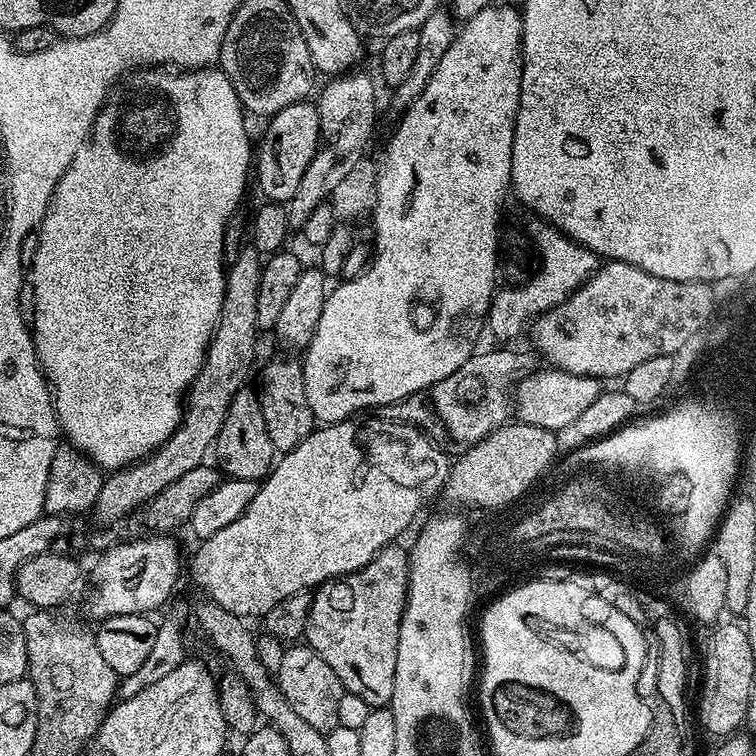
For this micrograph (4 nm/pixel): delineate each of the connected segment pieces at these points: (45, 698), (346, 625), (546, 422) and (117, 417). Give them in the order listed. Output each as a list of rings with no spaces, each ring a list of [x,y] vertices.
[[[37,608],[29,613],[22,620],[28,651],[26,676],[36,691],[40,748],[52,744],[52,740],[72,740],[72,744],[76,740],[91,741],[117,699],[118,675],[102,658],[95,631],[79,628],[56,610]]]
[[[400,546],[384,548],[362,570],[352,572],[349,576],[339,576],[336,580],[328,580],[315,589],[312,596],[303,639],[326,662],[326,666],[338,674],[345,692],[366,698],[372,709],[387,708],[392,703],[394,670],[398,666],[398,638],[407,601],[408,552],[400,549]]]
[[[551,366],[545,367],[545,372],[533,370],[519,381],[520,384],[514,388],[514,412],[521,424],[533,424],[534,426],[542,426],[546,430],[559,433],[560,429],[570,426],[570,422],[574,422],[574,418],[578,418],[578,414],[582,414],[582,410],[587,410],[594,402],[594,398],[598,398],[602,391],[601,381],[594,376],[579,376],[578,374],[570,374],[563,372],[560,368]]]
[[[149,66],[137,70],[104,101],[88,141],[80,147],[78,154],[74,154],[66,174],[62,174],[56,183],[52,202],[38,229],[40,241],[36,244],[32,264],[30,260],[30,283],[34,288],[34,308],[30,311],[32,341],[36,347],[40,371],[48,381],[56,406],[61,433],[67,443],[101,470],[127,468],[145,456],[151,456],[152,451],[163,446],[180,427],[182,401],[192,387],[193,378],[202,370],[204,355],[216,332],[224,301],[224,227],[241,207],[240,199],[244,196],[248,180],[250,184],[254,144],[248,141],[248,128],[244,125],[244,119],[244,106],[230,78],[219,67],[169,70],[164,66]]]

